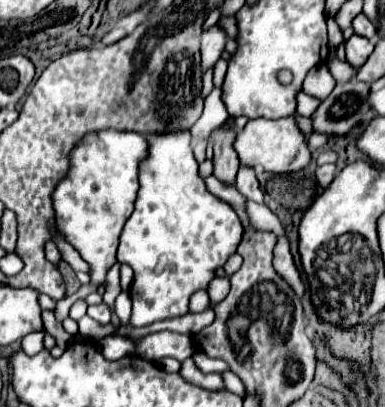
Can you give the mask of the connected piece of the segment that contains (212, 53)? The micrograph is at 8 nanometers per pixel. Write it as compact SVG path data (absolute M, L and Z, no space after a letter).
M215 25L201 37L201 69L207 71L211 65L215 65L223 49L225 49L225 31L219 25Z

